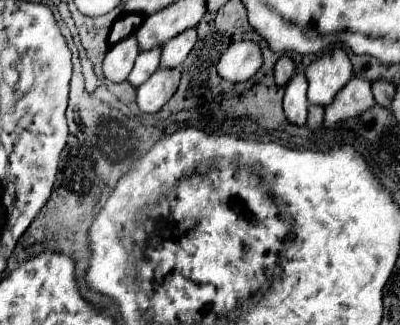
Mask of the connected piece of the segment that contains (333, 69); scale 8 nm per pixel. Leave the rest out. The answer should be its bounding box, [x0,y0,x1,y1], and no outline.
[306,49,352,105]

